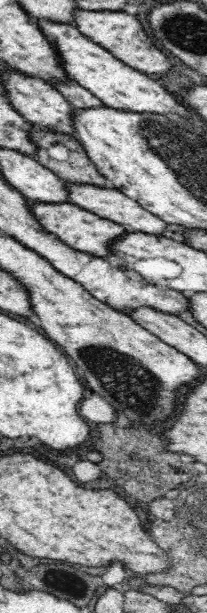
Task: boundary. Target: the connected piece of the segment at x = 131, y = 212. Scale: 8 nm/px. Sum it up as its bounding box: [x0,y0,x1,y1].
[67,183,166,235]

